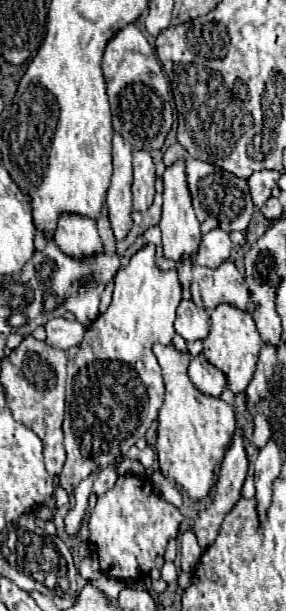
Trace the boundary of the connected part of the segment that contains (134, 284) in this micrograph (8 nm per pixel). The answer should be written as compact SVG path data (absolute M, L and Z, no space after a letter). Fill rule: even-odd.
M144 246L130 258L130 264L116 272L114 276L112 302L104 314L100 314L86 332L82 346L68 350L68 378L66 378L66 412L64 412L64 450L66 462L58 474L58 484L72 494L74 484L82 482L94 472L116 464L120 452L120 438L124 438L124 452L144 438L146 430L158 416L164 398L164 382L160 374L158 360L152 352L154 344L172 344L174 338L174 318L176 308L182 300L182 286L178 282L176 270L162 272L154 262L154 246Z

